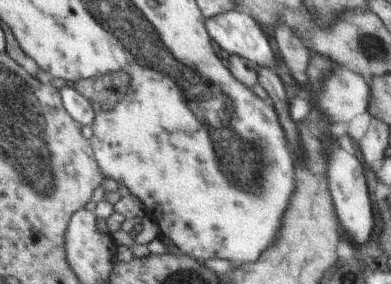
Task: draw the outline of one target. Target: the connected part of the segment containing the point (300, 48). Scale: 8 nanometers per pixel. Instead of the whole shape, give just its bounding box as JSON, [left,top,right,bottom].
[274,22,310,77]

